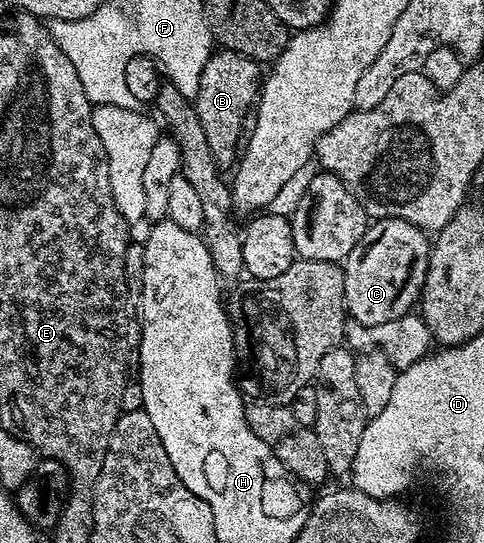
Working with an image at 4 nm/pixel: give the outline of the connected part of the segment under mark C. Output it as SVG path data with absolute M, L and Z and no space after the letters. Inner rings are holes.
M397 218L373 221L342 263L347 317L363 326L377 326L413 313L424 288L429 253L429 235L414 224Z

